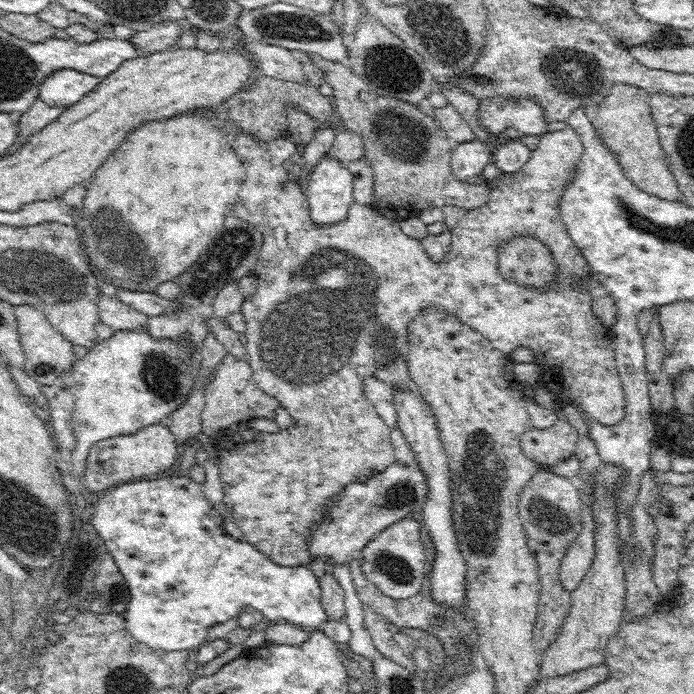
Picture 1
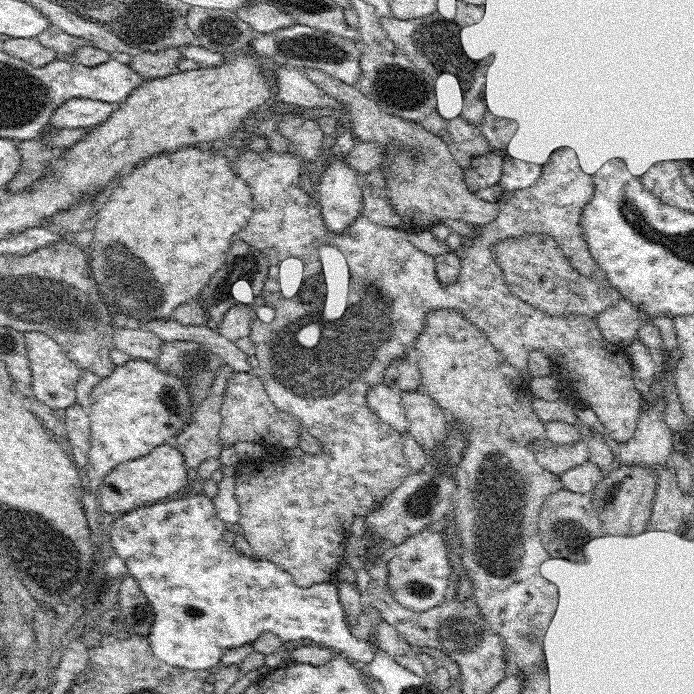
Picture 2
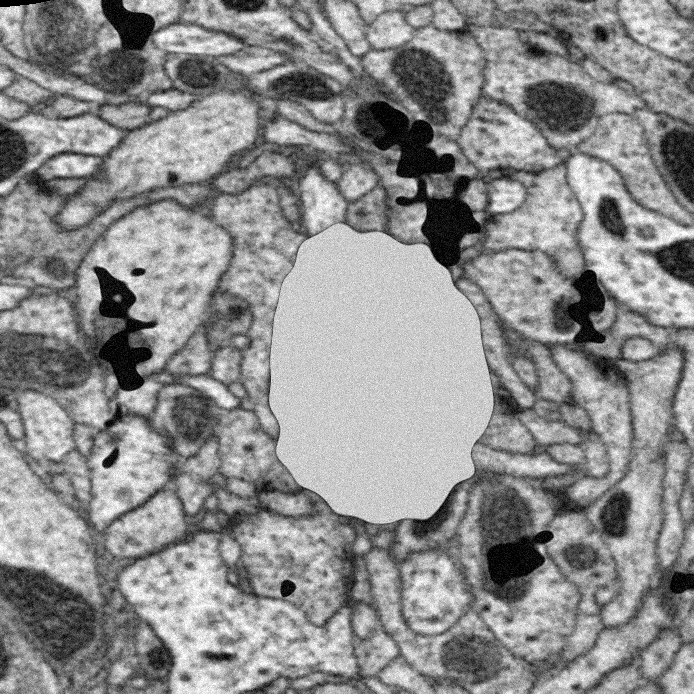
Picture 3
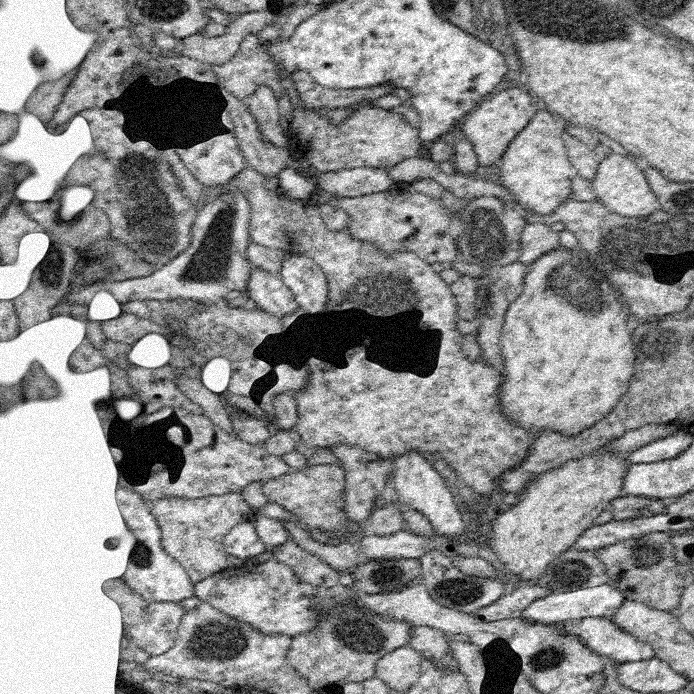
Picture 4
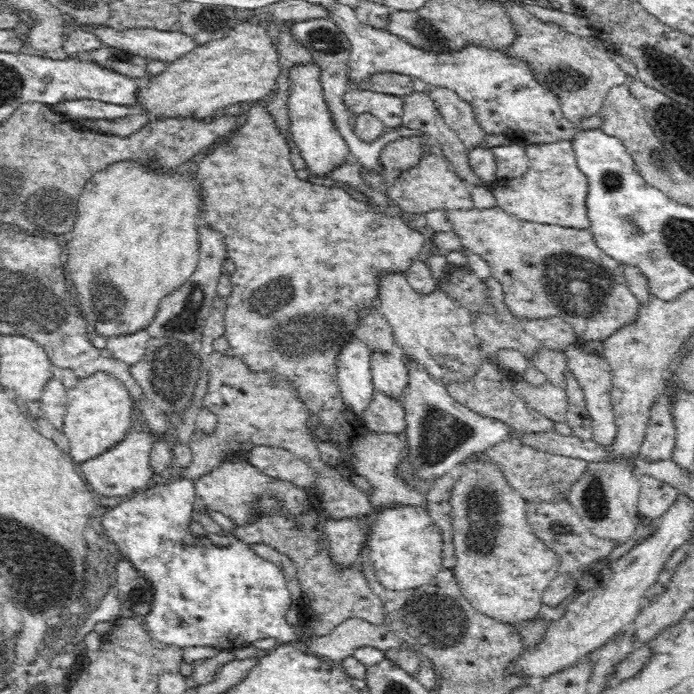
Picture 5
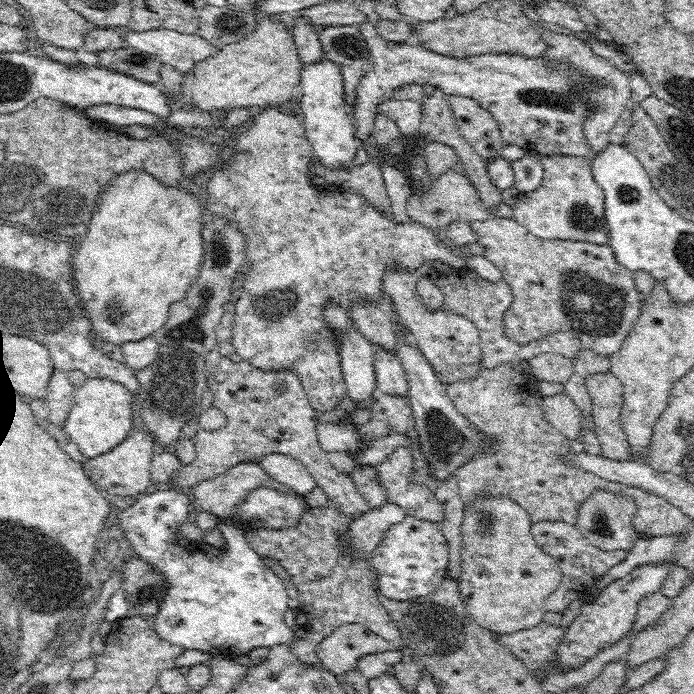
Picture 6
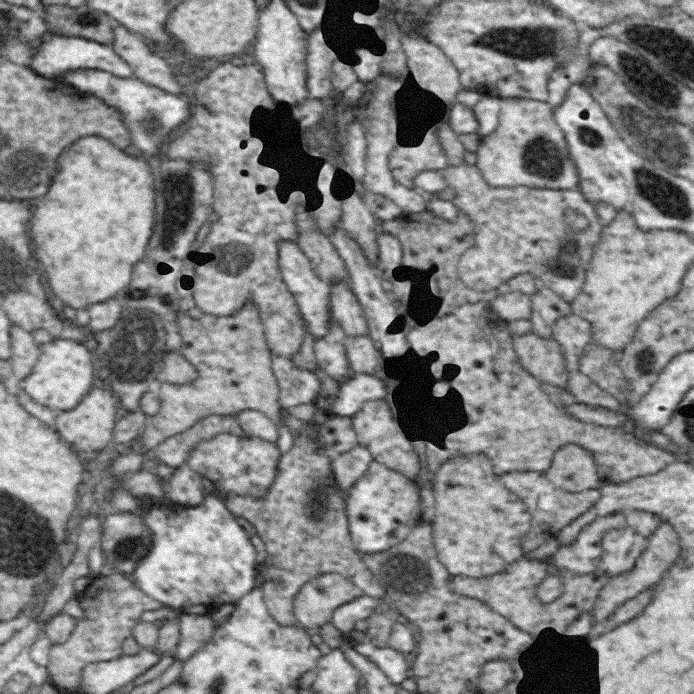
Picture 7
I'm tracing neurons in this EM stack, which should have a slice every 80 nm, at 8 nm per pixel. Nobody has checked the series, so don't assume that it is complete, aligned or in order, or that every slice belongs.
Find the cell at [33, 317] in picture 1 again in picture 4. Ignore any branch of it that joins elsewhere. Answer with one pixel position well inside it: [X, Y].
[618, 185]

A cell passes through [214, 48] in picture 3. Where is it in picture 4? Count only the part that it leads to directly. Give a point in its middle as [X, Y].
[601, 600]

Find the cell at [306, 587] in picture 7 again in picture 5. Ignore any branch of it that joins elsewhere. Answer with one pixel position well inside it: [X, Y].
[352, 634]

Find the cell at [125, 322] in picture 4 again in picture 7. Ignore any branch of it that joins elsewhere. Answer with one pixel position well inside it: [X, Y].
[543, 357]

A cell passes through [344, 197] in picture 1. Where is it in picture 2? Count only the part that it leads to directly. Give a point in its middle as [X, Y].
[340, 193]

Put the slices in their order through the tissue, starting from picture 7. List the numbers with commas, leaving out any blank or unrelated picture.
7, 6, 5, 4, 3, 2, 1

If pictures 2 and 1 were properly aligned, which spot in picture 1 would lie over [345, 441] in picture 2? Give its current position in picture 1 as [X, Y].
[324, 419]

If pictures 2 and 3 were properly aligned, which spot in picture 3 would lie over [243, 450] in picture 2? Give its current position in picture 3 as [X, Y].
[251, 494]

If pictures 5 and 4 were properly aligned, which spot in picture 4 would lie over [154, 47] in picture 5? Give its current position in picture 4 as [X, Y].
[620, 530]

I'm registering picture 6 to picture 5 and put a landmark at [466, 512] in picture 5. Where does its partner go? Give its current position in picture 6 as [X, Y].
[476, 526]

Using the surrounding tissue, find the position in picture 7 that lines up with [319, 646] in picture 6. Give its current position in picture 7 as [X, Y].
[299, 601]

